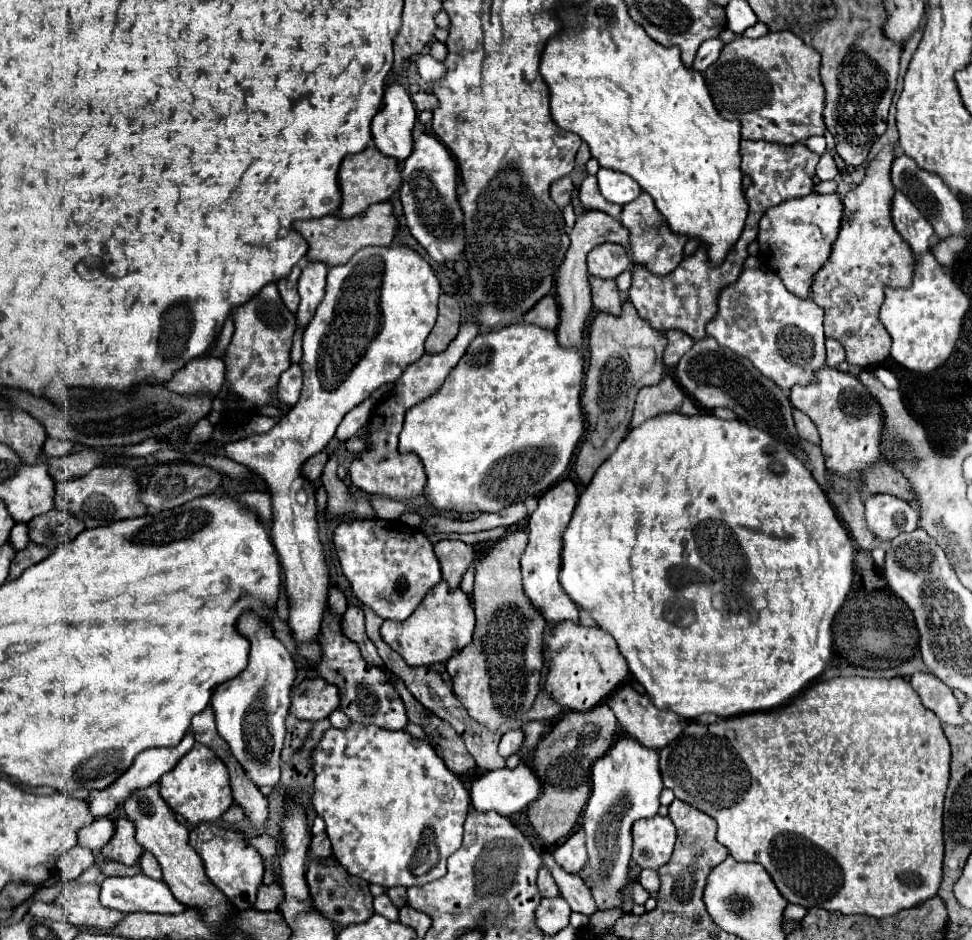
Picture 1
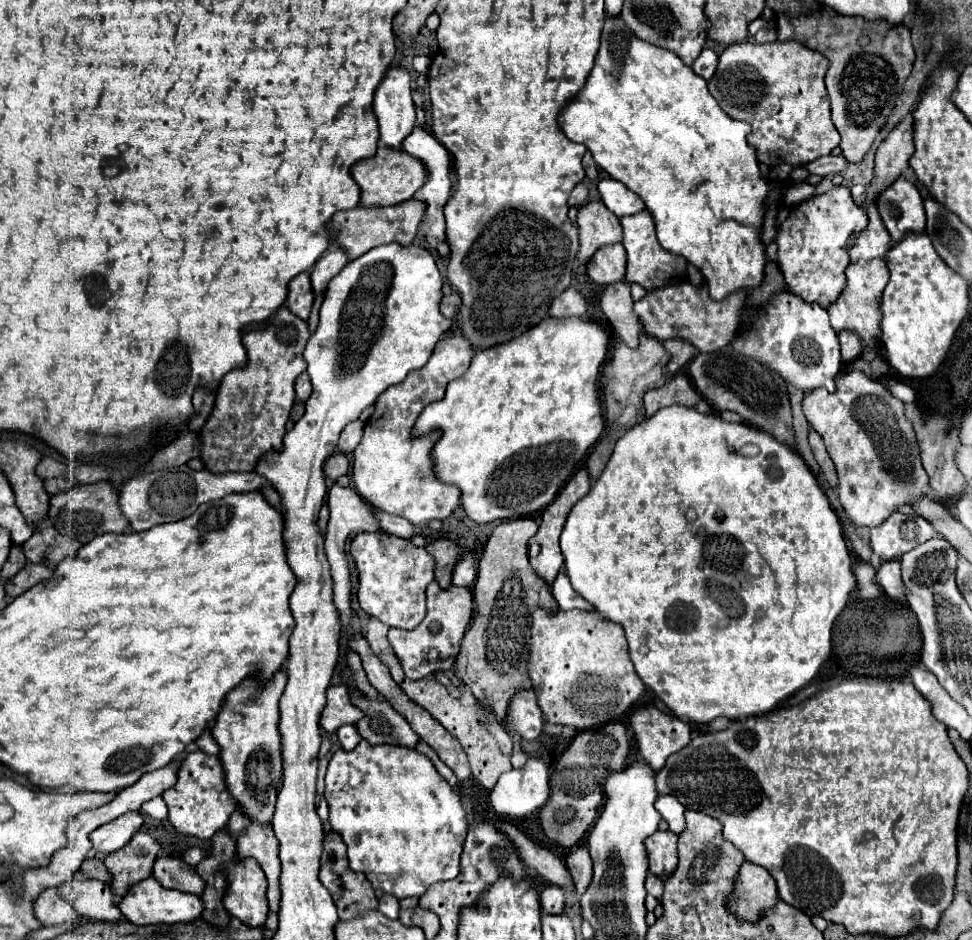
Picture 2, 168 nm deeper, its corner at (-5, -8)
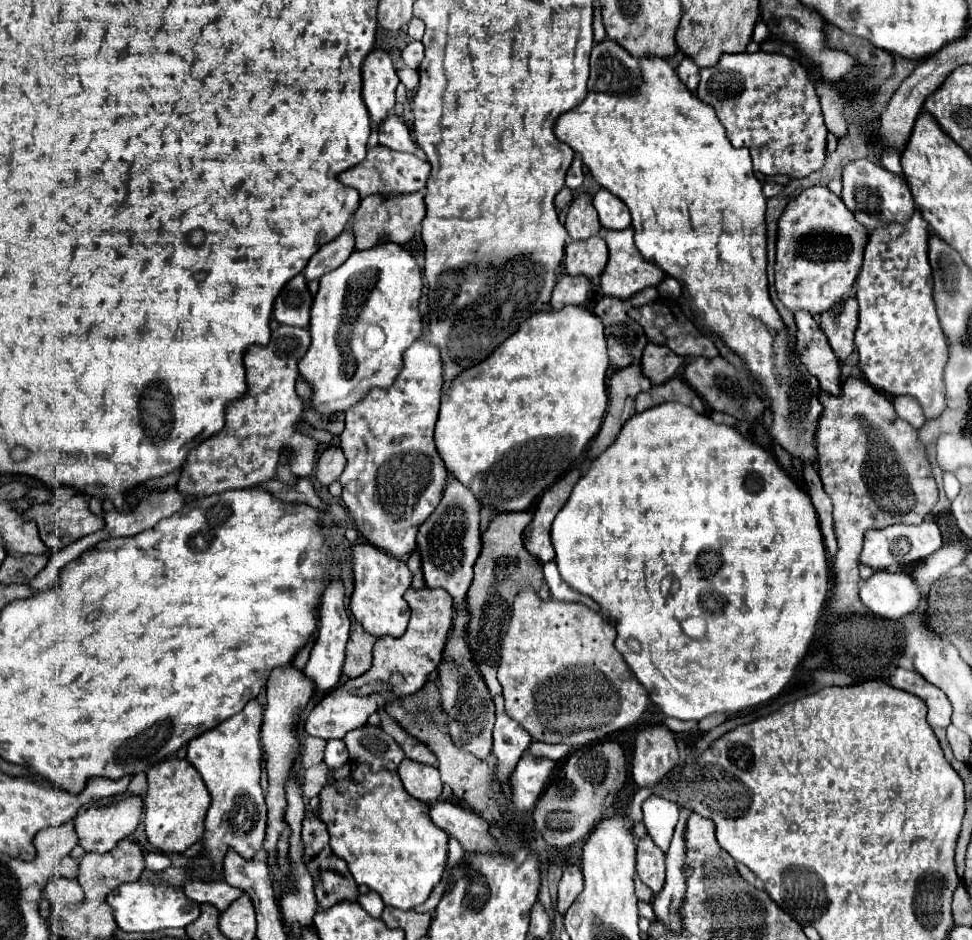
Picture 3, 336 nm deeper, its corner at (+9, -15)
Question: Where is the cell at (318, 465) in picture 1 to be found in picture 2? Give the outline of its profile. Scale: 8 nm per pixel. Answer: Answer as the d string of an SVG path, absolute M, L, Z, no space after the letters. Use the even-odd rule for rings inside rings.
M343 452L329 456L327 462L325 462L325 468L323 468L325 476L329 476L331 480L337 480L339 476L347 474L347 470L349 470L349 458Z

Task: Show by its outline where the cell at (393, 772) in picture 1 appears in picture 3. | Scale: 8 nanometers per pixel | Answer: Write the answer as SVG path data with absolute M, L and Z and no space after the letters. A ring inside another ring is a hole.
M347 763L343 769L333 771L333 779L331 775L327 775L327 785L319 793L317 817L327 825L327 831L331 835L329 845L337 857L347 861L357 885L365 885L371 891L379 893L383 903L389 907L413 909L415 905L425 903L433 887L443 877L443 871L447 867L449 835L441 827L433 825L433 821L429 819L429 807L405 791L397 771L383 769L373 773L369 765L361 767L355 763Z

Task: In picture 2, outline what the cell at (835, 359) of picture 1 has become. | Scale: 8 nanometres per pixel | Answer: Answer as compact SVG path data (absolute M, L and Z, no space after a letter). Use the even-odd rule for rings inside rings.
M841 332L839 342L841 342L843 362L851 362L861 354L861 340L853 332Z

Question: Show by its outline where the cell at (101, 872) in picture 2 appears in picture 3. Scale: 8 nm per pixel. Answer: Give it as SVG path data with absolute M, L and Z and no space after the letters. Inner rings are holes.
M65 857L59 865L59 873L65 877L71 877L71 879L77 877L77 869L79 869L79 863L73 857Z

